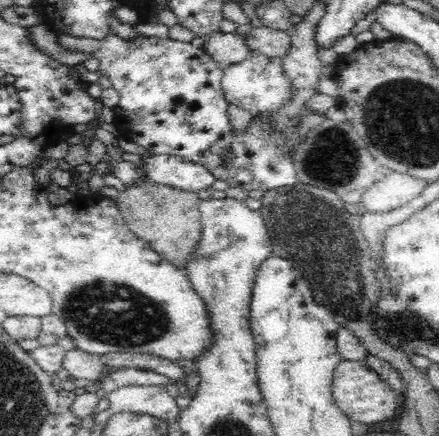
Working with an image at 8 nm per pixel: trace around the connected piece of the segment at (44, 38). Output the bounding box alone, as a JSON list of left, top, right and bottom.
[28,22,94,67]

